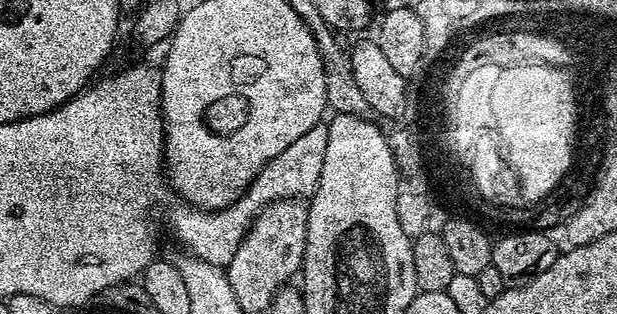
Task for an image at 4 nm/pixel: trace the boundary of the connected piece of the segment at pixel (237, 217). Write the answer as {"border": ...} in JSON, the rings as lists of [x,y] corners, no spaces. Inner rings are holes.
{"border":[[[320,123],[312,126],[312,130],[308,130],[308,134],[304,134],[304,138],[296,138],[296,142],[292,142],[292,146],[288,146],[288,150],[280,150],[280,154],[276,154],[276,158],[272,158],[269,164],[265,164],[258,171],[256,178],[250,183],[250,187],[243,196],[229,208],[219,208],[216,212],[208,212],[204,208],[196,208],[193,204],[185,202],[177,202],[178,204],[172,205],[166,212],[166,220],[170,223],[175,238],[186,247],[183,249],[191,256],[200,258],[209,264],[219,266],[230,264],[232,254],[236,254],[240,242],[250,231],[250,223],[258,217],[258,213],[267,204],[271,204],[273,200],[296,200],[314,195],[316,186],[320,182],[320,170],[324,170],[324,149],[326,147],[328,147],[328,130],[325,123]]]}

